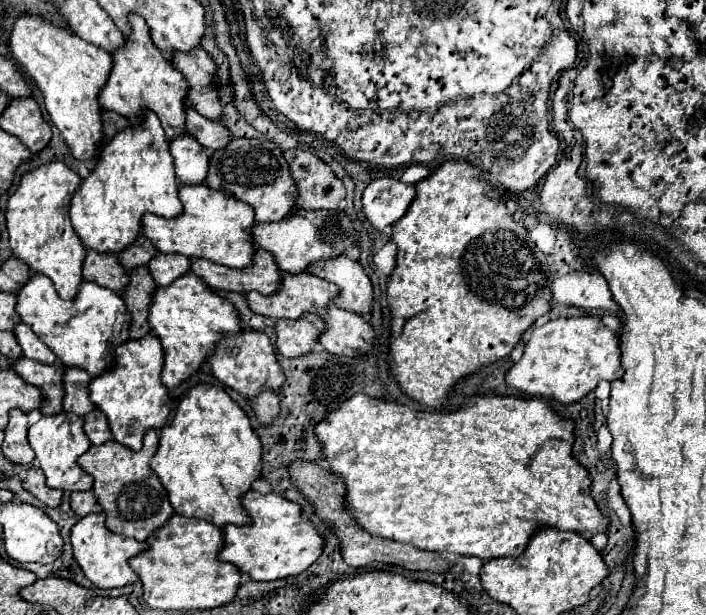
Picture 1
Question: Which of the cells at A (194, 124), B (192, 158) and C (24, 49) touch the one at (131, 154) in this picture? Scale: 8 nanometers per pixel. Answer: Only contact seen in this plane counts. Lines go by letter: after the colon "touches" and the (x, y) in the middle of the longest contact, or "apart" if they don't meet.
A: apart
B: touches (173, 164)
C: touches (99, 152)

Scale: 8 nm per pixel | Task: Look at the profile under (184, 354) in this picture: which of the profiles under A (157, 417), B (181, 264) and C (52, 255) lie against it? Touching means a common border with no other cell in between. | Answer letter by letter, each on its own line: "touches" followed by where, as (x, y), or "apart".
A: touches (163, 359)
B: touches (173, 281)
C: apart

